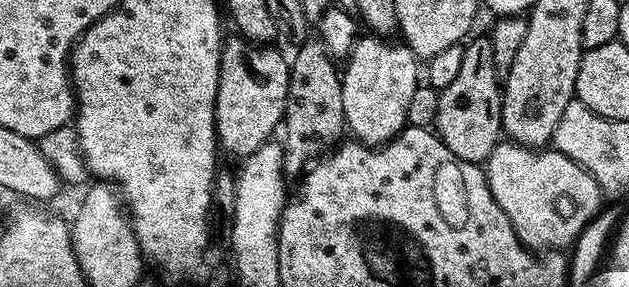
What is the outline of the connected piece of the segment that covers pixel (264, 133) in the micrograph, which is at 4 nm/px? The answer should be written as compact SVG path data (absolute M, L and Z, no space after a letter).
M239 34L223 41L220 50L220 73L218 74L218 94L216 95L216 143L219 151L228 156L243 158L254 154L258 146L273 139L272 131L281 127L284 107L288 101L289 61L276 46L253 44Z

